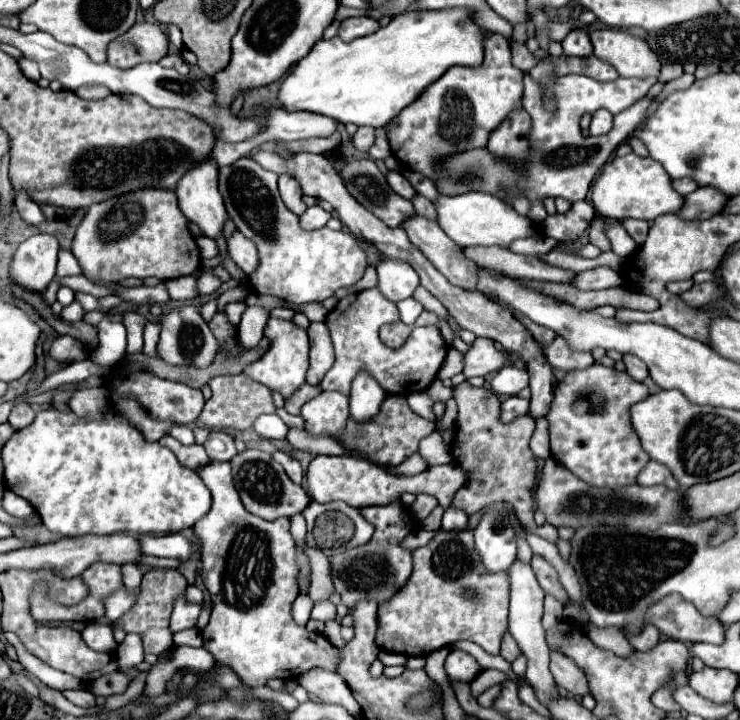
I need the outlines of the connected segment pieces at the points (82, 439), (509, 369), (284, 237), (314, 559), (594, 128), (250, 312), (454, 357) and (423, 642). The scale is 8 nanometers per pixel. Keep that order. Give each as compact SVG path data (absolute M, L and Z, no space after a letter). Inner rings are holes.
M41 410L33 424L17 430L3 446L3 482L5 488L25 498L41 516L43 524L61 536L83 534L175 534L191 528L209 508L211 494L199 474L179 464L177 456L161 446L149 442L145 436L119 412L105 410L81 418L71 410Z
M503 366L491 380L491 390L497 396L515 396L529 386L529 376L517 366Z
M239 158L231 166L219 168L219 192L225 200L225 208L229 210L229 218L235 222L237 230L253 240L259 250L259 268L255 274L249 276L249 284L257 294L269 294L283 298L291 304L305 304L305 302L323 302L325 298L333 296L339 288L353 286L361 280L365 268L367 268L367 256L363 248L357 244L355 236L349 232L335 232L327 226L313 232L303 232L299 226L299 218L291 214L285 204L281 202L281 196L277 192L277 174L271 174L269 170L263 170L255 160L251 158Z
M303 544L303 552L311 560L311 588L309 588L309 598L315 604L317 602L325 602L333 594L331 574L329 574L331 570L327 570L327 556L323 552L319 552L319 548L311 548L307 544Z
M597 110L597 112L593 114L591 126L589 126L591 136L607 134L611 128L613 128L613 114L611 114L609 110Z
M247 306L237 328L237 340L243 350L251 350L259 344L259 340L263 338L263 328L267 320L269 320L269 312L265 308Z
M451 348L447 352L447 358L439 370L439 378L445 380L445 378L453 378L455 374L459 374L463 370L463 354L457 352L455 348Z
M441 530L427 546L421 546L421 548L413 550L413 574L411 574L407 586L403 590L399 590L399 594L395 594L395 598L391 602L385 602L383 606L379 606L377 624L379 624L377 646L387 650L387 652L399 652L399 654L405 654L405 656L427 656L429 652L435 652L443 646L449 646L449 644L457 642L457 640L471 640L471 642L479 644L485 652L499 654L501 640L503 640L503 636L509 628L509 582L507 582L507 572L503 572L503 574L483 574L483 564L479 562L479 556L475 554L475 544L473 544L473 532L471 530L463 530L463 532L445 532L445 530ZM465 590L475 590L479 594L479 598L477 600L467 600L463 596Z

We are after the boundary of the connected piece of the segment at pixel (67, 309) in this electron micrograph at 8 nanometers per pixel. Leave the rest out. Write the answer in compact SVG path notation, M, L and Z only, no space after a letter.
M75 300L73 304L69 304L69 306L63 306L63 310L61 310L61 318L63 320L67 320L67 322L77 322L77 320L83 320L83 316L85 316L87 312L83 310L83 306Z

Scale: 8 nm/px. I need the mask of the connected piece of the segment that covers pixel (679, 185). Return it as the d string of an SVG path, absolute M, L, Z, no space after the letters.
M681 178L681 180L671 180L671 184L675 186L675 190L685 196L685 194L691 194L693 190L697 190L697 182L693 182L691 178Z

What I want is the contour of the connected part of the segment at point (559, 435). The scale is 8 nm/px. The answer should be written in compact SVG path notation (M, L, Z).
M603 364L567 372L555 390L555 400L547 414L553 458L591 486L621 488L635 484L639 470L643 470L649 458L639 446L639 436L631 430L627 408L647 398L647 394L649 390L643 382Z

